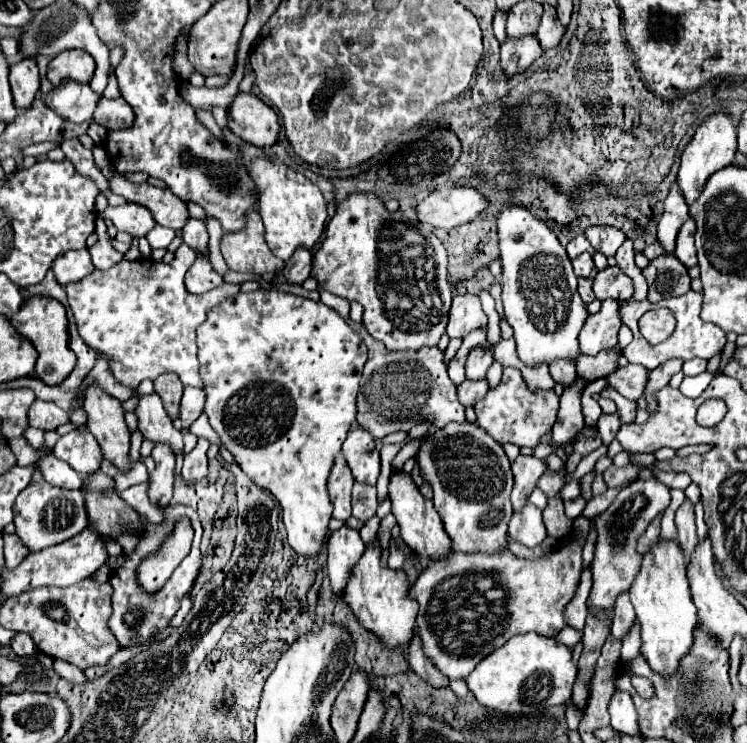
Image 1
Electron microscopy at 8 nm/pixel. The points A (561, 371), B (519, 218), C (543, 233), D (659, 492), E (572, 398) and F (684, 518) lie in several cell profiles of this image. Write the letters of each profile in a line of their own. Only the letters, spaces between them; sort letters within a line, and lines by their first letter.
A
B C
D
E
F

